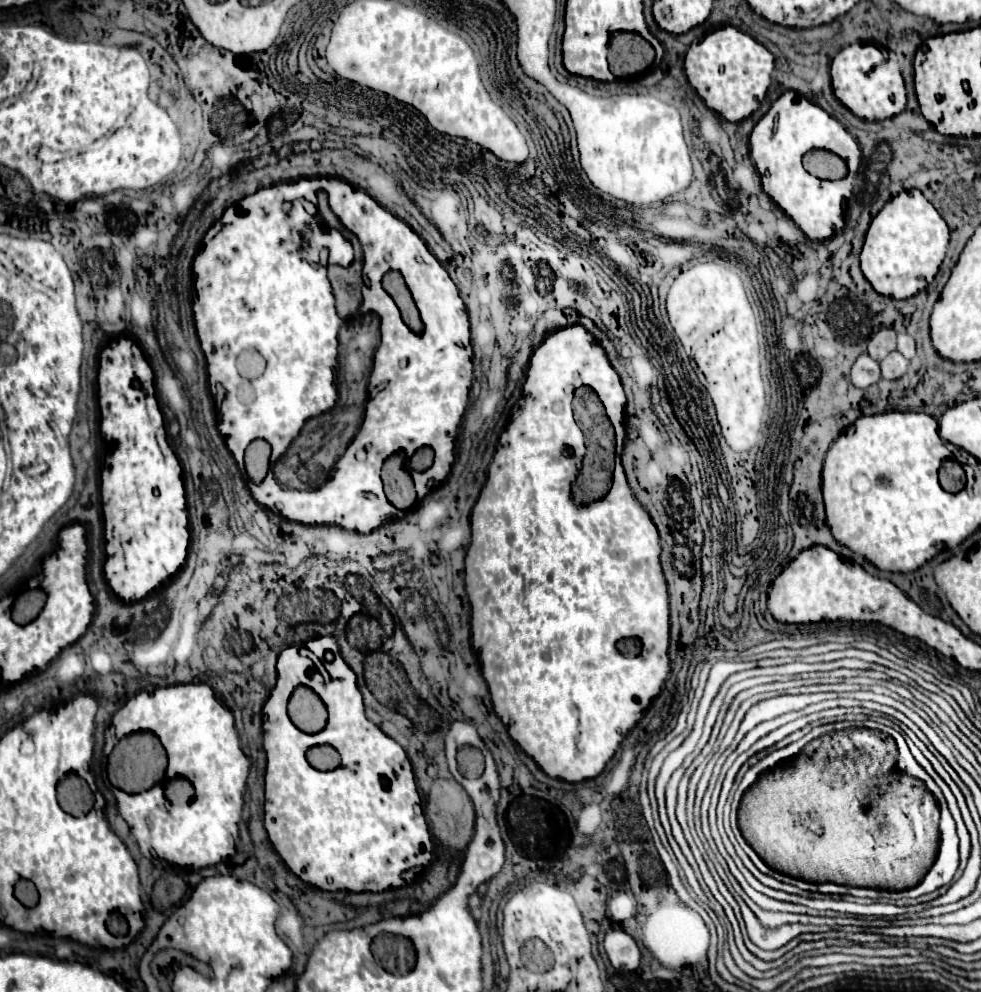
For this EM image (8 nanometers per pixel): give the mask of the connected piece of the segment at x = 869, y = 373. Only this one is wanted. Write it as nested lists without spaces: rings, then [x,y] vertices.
[[[863,354],[855,360],[853,368],[851,368],[851,382],[857,388],[869,388],[871,384],[881,380],[881,370],[879,370],[879,362],[873,360],[869,354]]]

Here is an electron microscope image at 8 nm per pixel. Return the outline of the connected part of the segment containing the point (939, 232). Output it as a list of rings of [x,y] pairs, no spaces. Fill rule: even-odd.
[[[907,190],[873,218],[861,252],[861,270],[879,294],[899,300],[911,298],[935,278],[947,244],[949,228],[935,206],[919,190]]]

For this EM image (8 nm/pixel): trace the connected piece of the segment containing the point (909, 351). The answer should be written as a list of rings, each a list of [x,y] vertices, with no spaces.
[[[901,332],[897,336],[897,350],[905,356],[905,358],[913,358],[915,356],[915,340],[907,334],[907,332]]]

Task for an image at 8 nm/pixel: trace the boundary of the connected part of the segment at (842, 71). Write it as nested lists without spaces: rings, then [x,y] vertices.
[[[851,44],[843,48],[831,64],[831,84],[835,96],[859,118],[885,120],[901,114],[907,104],[905,82],[899,60],[873,44]]]

